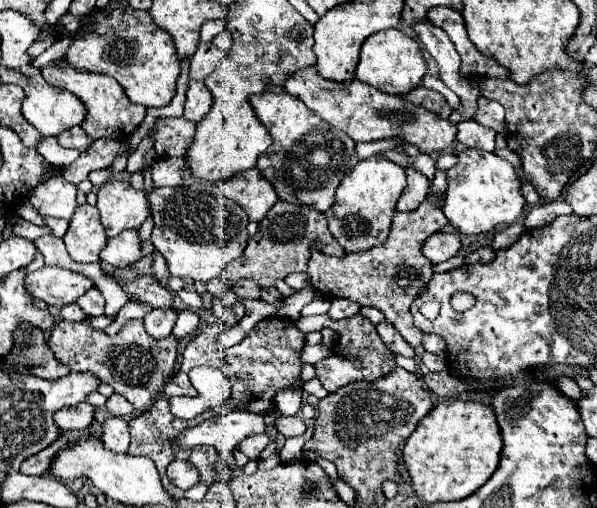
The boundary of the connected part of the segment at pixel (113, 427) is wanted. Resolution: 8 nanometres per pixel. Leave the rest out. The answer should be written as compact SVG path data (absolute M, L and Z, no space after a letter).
M121 417L107 419L103 423L103 437L101 437L105 449L115 453L127 453L129 447L129 425Z

